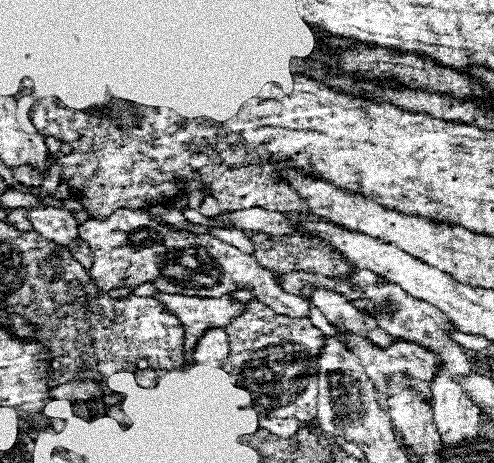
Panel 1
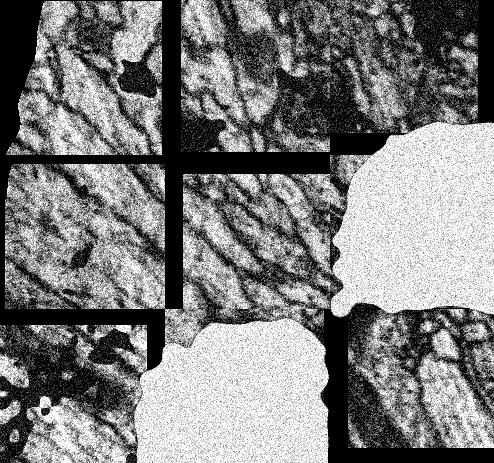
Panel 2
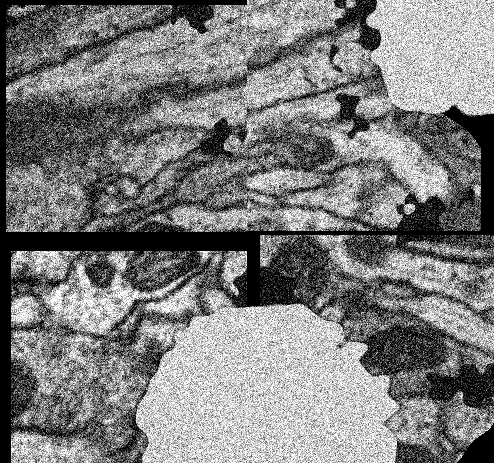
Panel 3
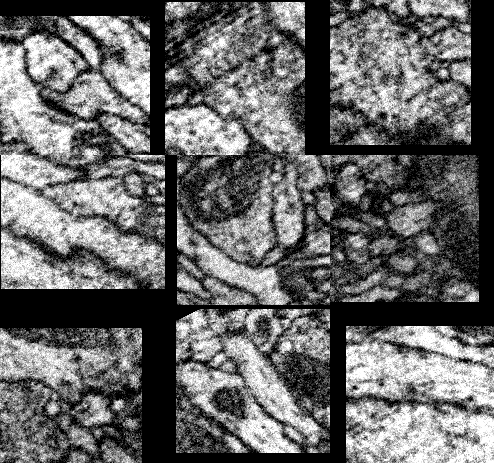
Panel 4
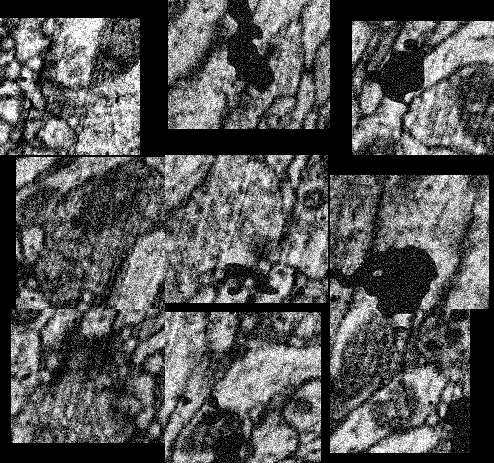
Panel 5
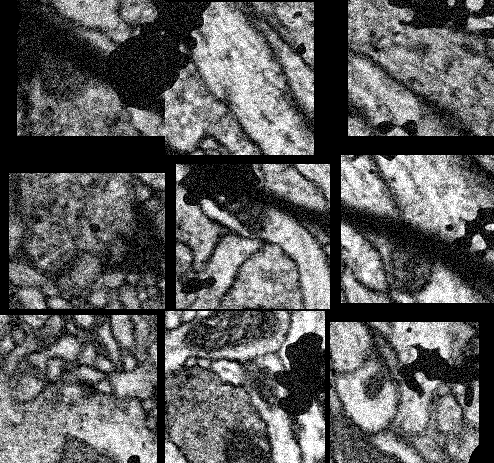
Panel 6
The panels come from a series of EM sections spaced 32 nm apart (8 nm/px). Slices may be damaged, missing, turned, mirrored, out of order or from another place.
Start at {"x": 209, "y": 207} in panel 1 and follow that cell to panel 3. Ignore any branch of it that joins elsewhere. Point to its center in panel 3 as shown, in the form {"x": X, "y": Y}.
{"x": 129, "y": 188}

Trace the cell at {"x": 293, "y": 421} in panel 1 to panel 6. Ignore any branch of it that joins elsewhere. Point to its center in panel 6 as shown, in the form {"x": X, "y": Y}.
{"x": 231, "y": 372}

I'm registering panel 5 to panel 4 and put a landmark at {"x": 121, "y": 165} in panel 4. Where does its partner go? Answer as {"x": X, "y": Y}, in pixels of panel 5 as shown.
{"x": 307, "y": 96}

